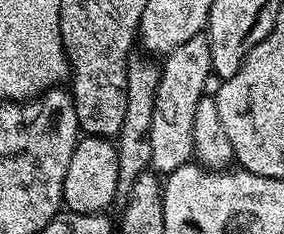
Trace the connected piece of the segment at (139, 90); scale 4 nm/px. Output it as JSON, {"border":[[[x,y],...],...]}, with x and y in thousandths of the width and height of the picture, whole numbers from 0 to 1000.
{"border":[[[496,218],[454,235],[447,269],[447,491],[433,491],[433,543],[408,590],[419,662],[415,846],[440,850],[465,829],[468,791],[532,709],[532,509],[546,491],[546,406],[567,338],[567,278],[535,239]]]}

